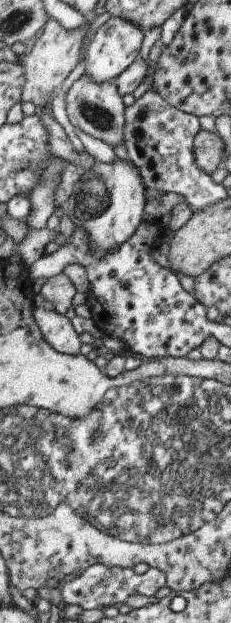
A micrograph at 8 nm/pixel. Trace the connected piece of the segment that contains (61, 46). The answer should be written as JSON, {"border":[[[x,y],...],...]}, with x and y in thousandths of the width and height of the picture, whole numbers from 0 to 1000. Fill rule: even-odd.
{"border":[[[208,30],[199,43],[182,47],[182,56],[165,56],[165,63],[147,63],[139,79],[104,88],[104,117],[121,124],[121,133],[104,136],[104,162],[147,165],[156,178],[190,175],[190,165],[216,159],[225,146],[286,127],[286,120],[329,108],[338,95],[346,95],[346,79],[355,79],[355,59],[364,50],[381,47],[381,37],[364,37],[355,43],[320,47],[320,50],[286,50],[260,37],[242,37],[234,30]]]}

